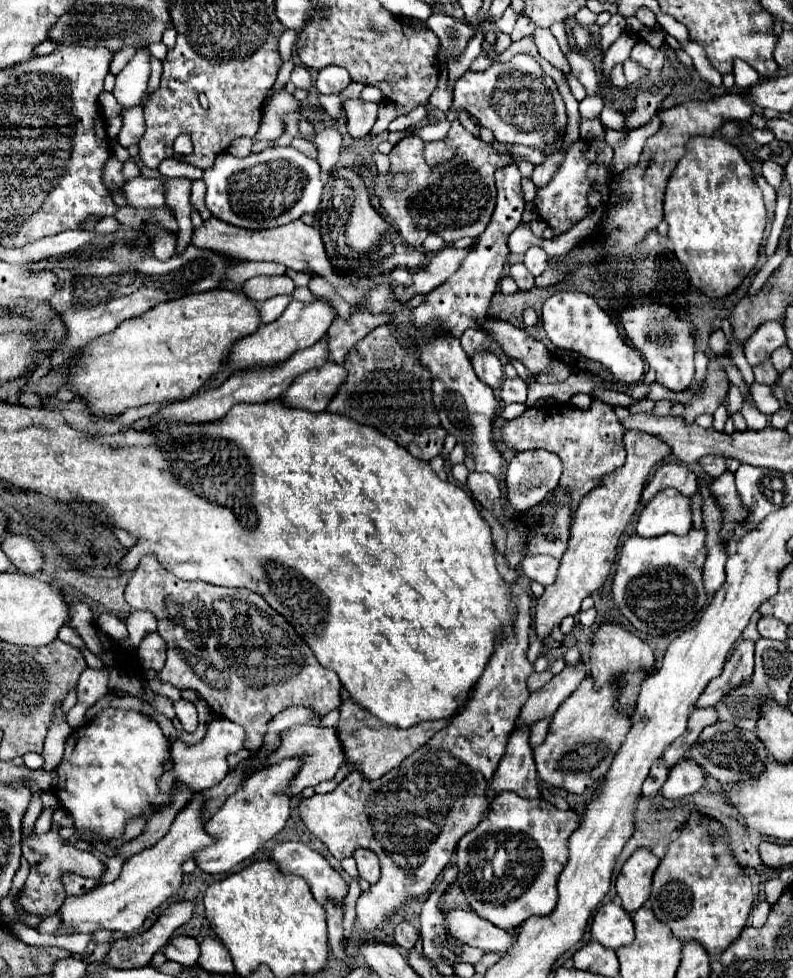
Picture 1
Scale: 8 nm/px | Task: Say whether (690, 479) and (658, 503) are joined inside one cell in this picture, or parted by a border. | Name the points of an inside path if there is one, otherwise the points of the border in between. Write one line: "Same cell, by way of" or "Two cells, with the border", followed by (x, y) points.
Two cells, with the border (640, 508), (643, 508), (657, 493), (665, 489), (675, 489), (678, 496), (690, 497)

